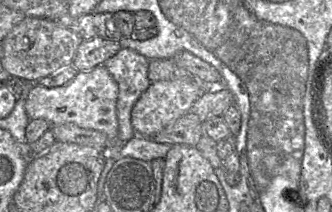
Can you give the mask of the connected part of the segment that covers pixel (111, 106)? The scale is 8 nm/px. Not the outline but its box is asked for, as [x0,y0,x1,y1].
[25,64,119,140]

